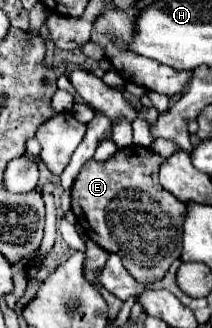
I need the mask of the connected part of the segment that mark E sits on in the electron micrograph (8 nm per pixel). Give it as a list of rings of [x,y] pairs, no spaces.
[[[132,145],[118,149],[108,161],[86,161],[72,185],[72,211],[86,235],[104,251],[120,255],[124,267],[142,283],[162,279],[170,265],[182,255],[182,213],[186,207],[158,183],[162,163],[164,159],[152,149]]]

